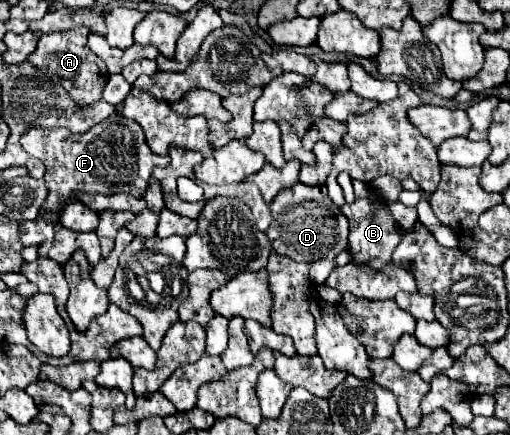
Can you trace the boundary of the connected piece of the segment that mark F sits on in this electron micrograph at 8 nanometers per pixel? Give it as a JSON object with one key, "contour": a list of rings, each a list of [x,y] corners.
{"contour":[[[113,114],[113,118],[105,118],[105,122],[99,122],[93,126],[93,130],[85,134],[71,134],[65,128],[29,128],[21,138],[19,144],[23,150],[35,158],[39,158],[47,172],[45,172],[45,184],[49,188],[47,200],[41,206],[41,212],[49,222],[57,222],[59,210],[67,204],[67,196],[71,192],[89,192],[89,194],[133,194],[143,196],[143,190],[147,190],[151,170],[161,164],[169,164],[169,156],[155,156],[151,148],[145,142],[143,128],[127,118],[121,118],[119,114]]]}

